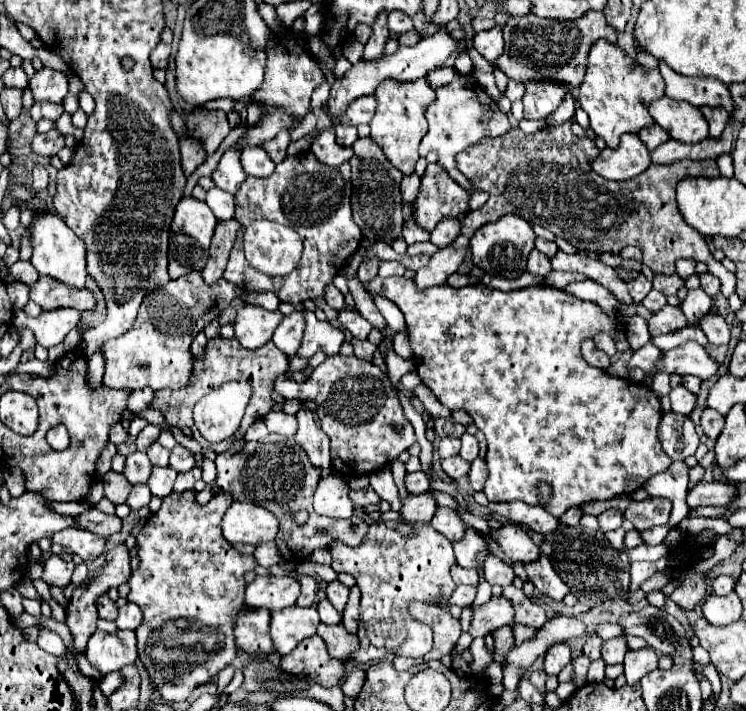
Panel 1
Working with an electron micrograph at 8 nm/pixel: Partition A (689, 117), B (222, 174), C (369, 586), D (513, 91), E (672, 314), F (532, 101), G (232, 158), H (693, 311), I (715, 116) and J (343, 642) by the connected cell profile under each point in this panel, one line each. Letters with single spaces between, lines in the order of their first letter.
A
B G
C
D
E
F
H
I
J

